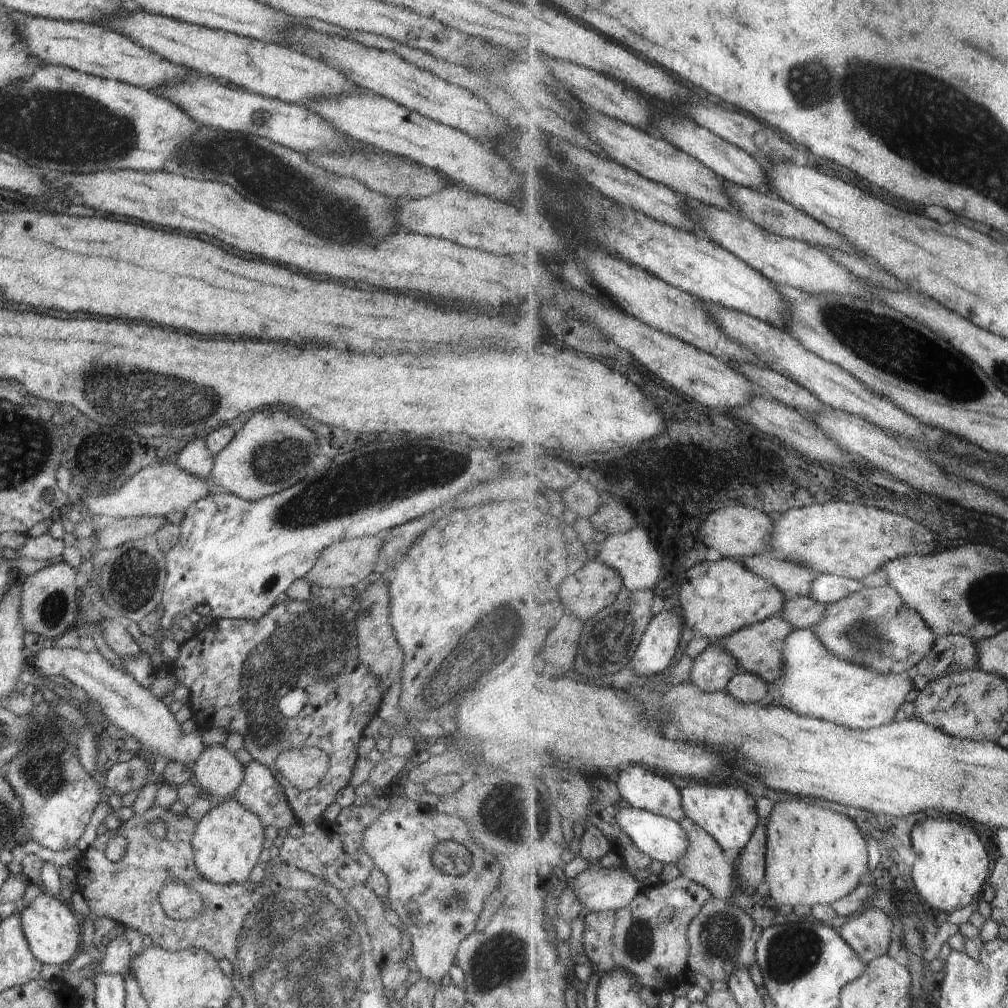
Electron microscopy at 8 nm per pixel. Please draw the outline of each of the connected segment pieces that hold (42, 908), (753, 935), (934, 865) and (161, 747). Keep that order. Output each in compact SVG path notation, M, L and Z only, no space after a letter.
M49 892L39 894L34 901L23 902L19 911L22 932L34 958L42 964L65 968L81 950L82 925L75 916L76 911L70 910L60 897Z
M710 900L690 929L691 957L687 973L692 979L694 974L703 974L711 982L726 982L740 970L750 968L757 962L758 930L754 918L728 900Z
M932 818L914 828L914 848L917 853L913 864L915 887L920 897L931 907L945 913L974 904L988 882L990 856L984 841L962 822L948 818Z
M43 647L32 657L32 666L36 672L40 671L46 677L54 675L64 678L82 688L88 697L100 704L108 722L139 740L144 745L145 753L160 754L192 769L194 762L204 752L205 745L202 743L200 730L184 734L181 724L176 721L162 699L156 697L150 689L140 686L132 675L128 676L126 672L113 668L96 647L89 652L72 647Z

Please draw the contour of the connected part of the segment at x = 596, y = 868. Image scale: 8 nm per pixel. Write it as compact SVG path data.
M598 864L586 869L574 880L562 882L555 892L559 891L563 885L569 885L572 881L574 882L574 888L576 888L578 894L580 894L582 904L584 904L586 908L589 908L591 912L628 908L628 906L638 898L638 894L642 894L642 890L645 889L642 881L634 877L634 874L632 874L627 867L612 870L612 868L606 868L602 864Z

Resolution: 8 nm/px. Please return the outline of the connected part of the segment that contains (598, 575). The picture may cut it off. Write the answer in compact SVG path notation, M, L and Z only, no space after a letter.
M596 558L560 586L562 602L574 616L588 622L612 606L625 588L624 576Z

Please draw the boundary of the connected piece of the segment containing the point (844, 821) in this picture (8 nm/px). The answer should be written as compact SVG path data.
M780 802L768 824L768 866L767 876L772 886L772 896L782 906L818 906L818 904L834 905L839 900L850 896L862 884L862 878L870 871L870 854L866 846L866 838L862 836L856 822L840 812L830 808L820 808L806 802Z

